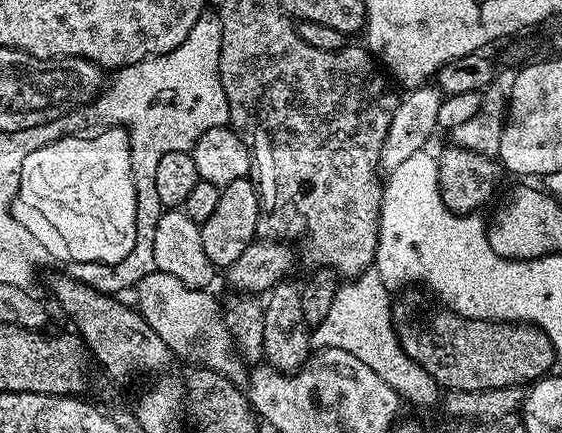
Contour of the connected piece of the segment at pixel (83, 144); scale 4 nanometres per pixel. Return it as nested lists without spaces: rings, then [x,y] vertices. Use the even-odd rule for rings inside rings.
[[[108,126],[92,134],[95,134],[92,138],[62,138],[45,144],[45,148],[37,148],[37,152],[29,152],[29,156],[25,156],[27,166],[21,166],[19,185],[23,188],[23,198],[27,198],[31,206],[39,206],[39,210],[55,222],[59,234],[67,238],[67,246],[71,246],[75,258],[115,262],[115,258],[123,258],[123,254],[131,250],[131,238],[137,238],[137,196],[131,175],[131,145],[122,126]]]

